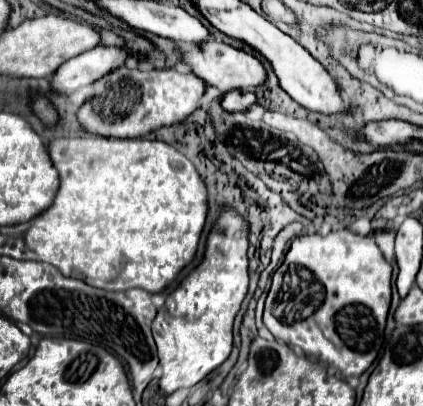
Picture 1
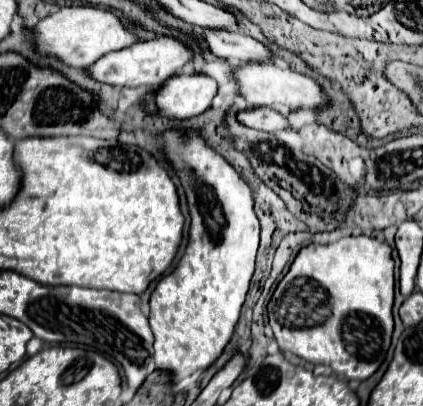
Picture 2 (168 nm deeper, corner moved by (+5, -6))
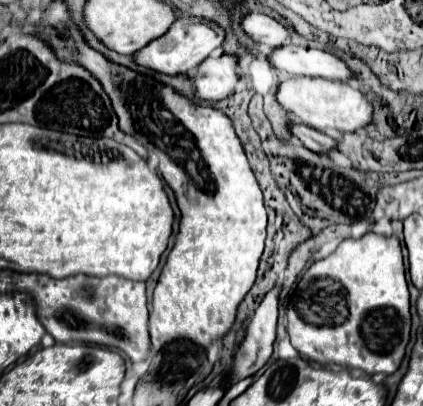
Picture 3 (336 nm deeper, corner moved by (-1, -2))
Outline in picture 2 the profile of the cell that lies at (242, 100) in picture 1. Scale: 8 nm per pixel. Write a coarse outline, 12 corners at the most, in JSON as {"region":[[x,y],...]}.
{"region":[[270,108],[238,112],[250,128],[288,130],[288,120]]}

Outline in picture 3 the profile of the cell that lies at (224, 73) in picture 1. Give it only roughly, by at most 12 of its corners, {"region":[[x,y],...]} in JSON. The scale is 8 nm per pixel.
{"region":[[290,76],[276,102],[316,130],[354,132],[372,104],[340,80]]}

